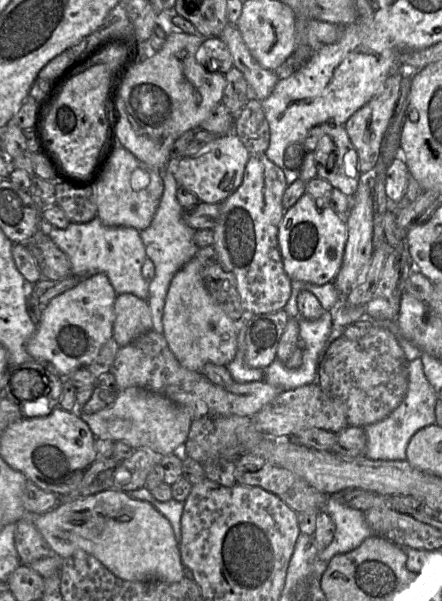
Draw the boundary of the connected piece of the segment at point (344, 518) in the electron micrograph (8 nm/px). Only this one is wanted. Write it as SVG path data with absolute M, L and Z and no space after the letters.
M331 494L324 509L336 527L332 542L323 552L319 553L320 559L327 566L334 556L356 549L366 538L373 536L364 512L345 505L342 494Z

